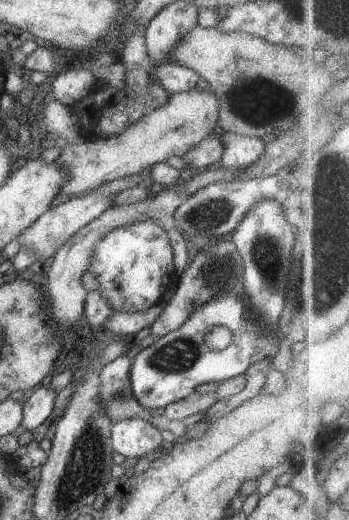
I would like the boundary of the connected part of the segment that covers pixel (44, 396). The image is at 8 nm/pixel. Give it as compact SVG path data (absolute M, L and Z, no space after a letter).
M48 380L39 385L38 388L35 387L27 401L21 402L23 410L22 426L32 431L35 427L45 423L45 420L53 411L56 396L57 394L51 389Z

